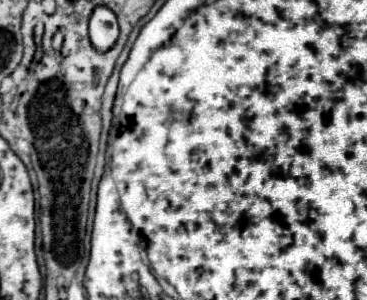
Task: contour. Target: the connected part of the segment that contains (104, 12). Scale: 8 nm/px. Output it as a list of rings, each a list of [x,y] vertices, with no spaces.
[[[97,7],[93,11],[91,21],[89,21],[89,37],[91,37],[93,47],[99,53],[107,53],[115,45],[119,37],[119,25],[111,9]]]

